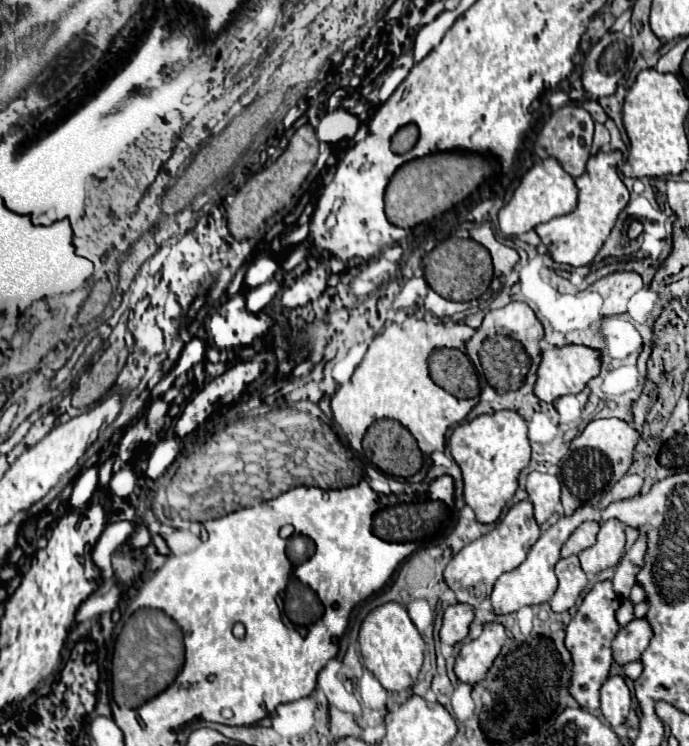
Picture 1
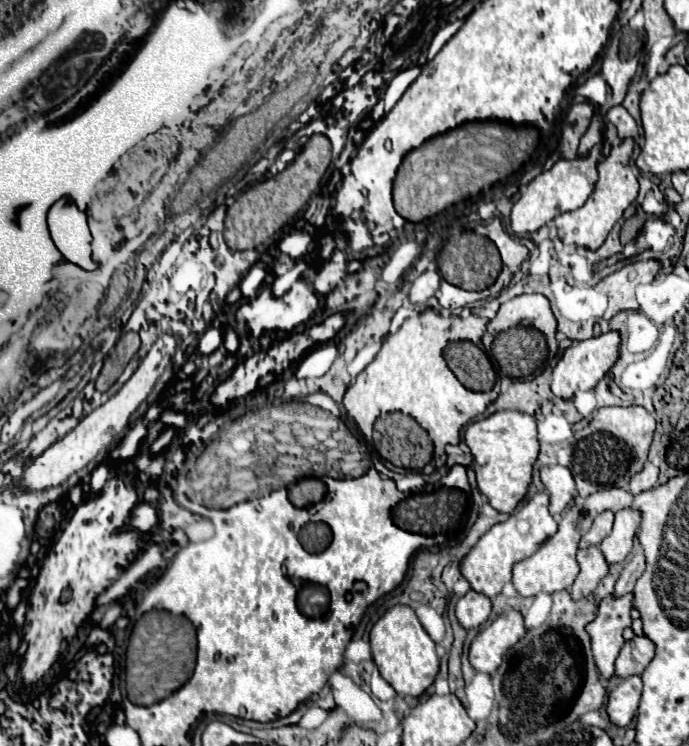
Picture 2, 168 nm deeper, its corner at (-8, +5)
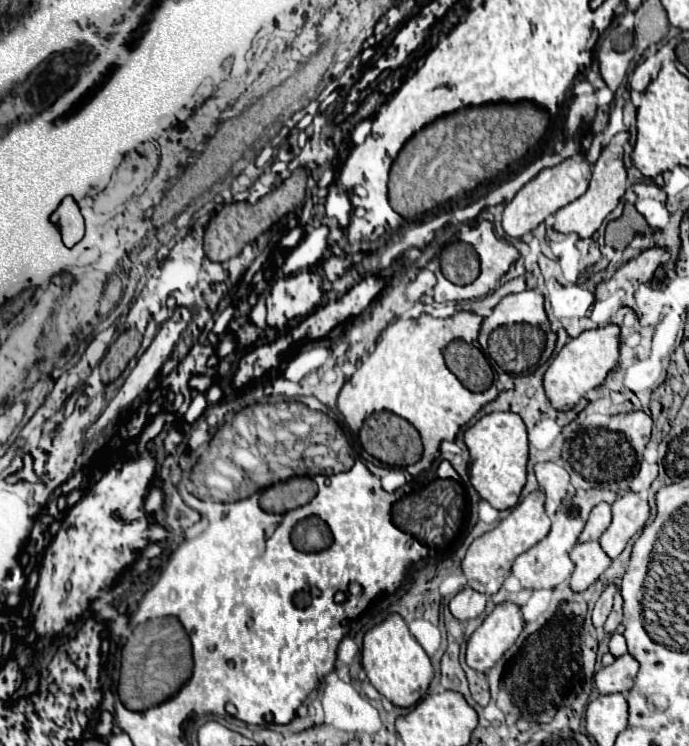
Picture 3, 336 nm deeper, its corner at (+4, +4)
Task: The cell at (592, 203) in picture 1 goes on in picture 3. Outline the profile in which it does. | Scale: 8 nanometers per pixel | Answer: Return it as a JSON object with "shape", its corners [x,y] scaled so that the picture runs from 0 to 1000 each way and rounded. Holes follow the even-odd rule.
{"shape":[[[900,177],[894,180],[882,196],[871,204],[868,217],[859,225],[859,239],[856,249],[851,255],[851,260],[845,260],[842,265],[836,265],[833,271],[827,271],[824,276],[813,279],[804,292],[804,308],[816,311],[816,314],[839,314],[842,319],[859,319],[859,314],[874,303],[874,298],[880,295],[880,290],[897,276],[900,265],[909,257],[909,225],[903,220],[903,206],[906,206],[906,193],[911,190],[911,177]]]}

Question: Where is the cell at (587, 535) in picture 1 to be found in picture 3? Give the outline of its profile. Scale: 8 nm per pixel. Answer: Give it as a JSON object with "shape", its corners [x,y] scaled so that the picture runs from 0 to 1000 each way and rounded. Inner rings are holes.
{"shape":[[[871,673],[859,686],[856,694],[839,721],[839,727],[856,727],[856,724],[868,724],[871,716],[885,705],[888,689],[885,689],[885,678],[880,673]]]}

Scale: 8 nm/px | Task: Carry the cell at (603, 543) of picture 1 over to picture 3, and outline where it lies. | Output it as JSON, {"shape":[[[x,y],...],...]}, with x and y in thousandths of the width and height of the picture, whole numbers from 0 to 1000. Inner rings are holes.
{"shape":[[[920,660],[903,662],[888,676],[888,702],[868,724],[874,737],[888,751],[897,748],[911,724],[926,713],[926,708],[932,708],[940,700],[940,692],[943,692],[940,673],[929,670]]]}

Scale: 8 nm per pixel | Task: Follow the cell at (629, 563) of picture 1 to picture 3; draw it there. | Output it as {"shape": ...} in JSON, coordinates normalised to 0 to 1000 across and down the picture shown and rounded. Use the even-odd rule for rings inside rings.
{"shape":[[[885,780],[885,783],[877,788],[877,794],[871,796],[871,802],[868,802],[868,807],[865,807],[862,818],[859,818],[859,834],[862,834],[865,842],[871,842],[871,839],[877,836],[877,828],[885,823],[885,818],[888,818],[888,804],[891,804],[894,791],[897,791],[897,783],[894,783],[894,780]]]}

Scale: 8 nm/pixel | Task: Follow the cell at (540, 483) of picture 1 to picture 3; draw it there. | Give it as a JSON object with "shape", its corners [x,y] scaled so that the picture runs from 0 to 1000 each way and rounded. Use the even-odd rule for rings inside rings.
{"shape":[[[804,619],[778,622],[775,633],[778,633],[778,643],[784,649],[784,657],[792,662],[792,689],[804,692],[804,686],[816,676],[816,668],[821,665],[827,638],[816,625],[810,625]]]}

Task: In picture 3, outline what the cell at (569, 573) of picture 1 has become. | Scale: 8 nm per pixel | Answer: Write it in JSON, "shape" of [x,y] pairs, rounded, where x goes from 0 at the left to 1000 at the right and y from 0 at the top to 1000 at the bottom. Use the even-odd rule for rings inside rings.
{"shape":[[[868,727],[839,729],[827,740],[827,751],[836,756],[836,764],[827,772],[827,788],[833,794],[848,794],[868,772],[885,759],[885,748],[877,743]]]}

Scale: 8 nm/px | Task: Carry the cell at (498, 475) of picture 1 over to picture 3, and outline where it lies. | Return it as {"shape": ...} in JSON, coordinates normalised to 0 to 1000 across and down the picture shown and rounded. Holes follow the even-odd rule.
{"shape":[[[711,552],[673,579],[673,595],[682,603],[682,646],[691,660],[720,684],[749,678],[763,649],[766,584],[758,560],[746,552]]]}

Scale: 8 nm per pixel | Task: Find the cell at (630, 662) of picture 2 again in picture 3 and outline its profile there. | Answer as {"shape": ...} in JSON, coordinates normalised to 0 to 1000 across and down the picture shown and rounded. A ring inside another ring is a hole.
{"shape":[[[909,874],[891,885],[891,890],[877,893],[871,901],[865,901],[862,914],[871,925],[871,930],[888,930],[888,928],[911,928],[923,912],[926,903],[926,885]]]}

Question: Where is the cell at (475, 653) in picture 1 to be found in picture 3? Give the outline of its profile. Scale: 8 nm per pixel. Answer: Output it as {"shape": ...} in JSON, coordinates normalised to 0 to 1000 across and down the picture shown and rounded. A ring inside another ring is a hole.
{"shape":[[[731,807],[702,828],[676,861],[676,887],[691,901],[711,898],[749,861],[761,842],[758,820],[749,810]]]}

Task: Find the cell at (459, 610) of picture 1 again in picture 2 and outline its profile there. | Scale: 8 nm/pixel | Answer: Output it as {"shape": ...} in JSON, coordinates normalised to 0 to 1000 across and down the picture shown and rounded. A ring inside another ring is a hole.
{"shape":[[[679,792],[662,808],[662,827],[676,843],[700,838],[711,827],[711,819],[714,819],[714,806],[691,792]]]}

